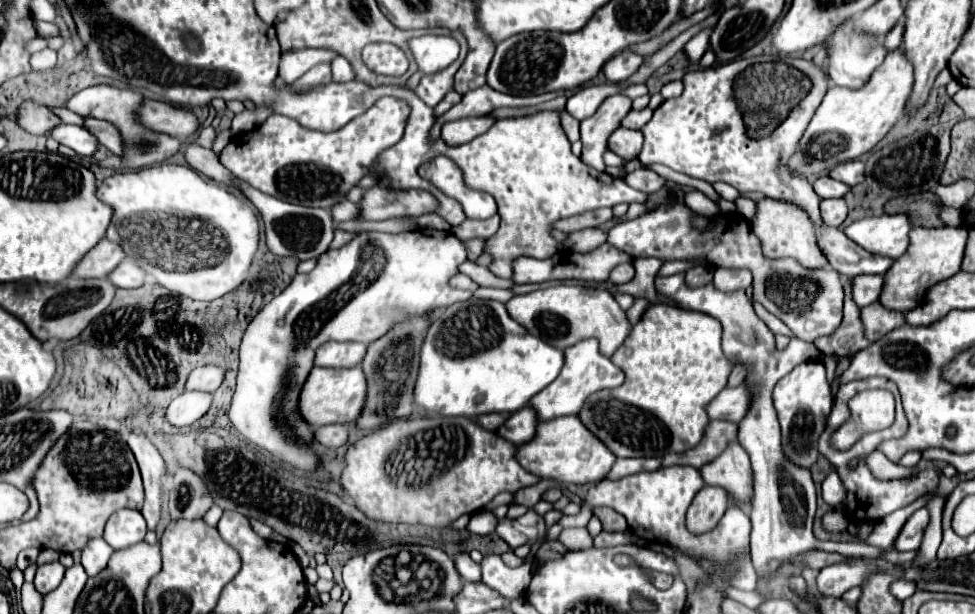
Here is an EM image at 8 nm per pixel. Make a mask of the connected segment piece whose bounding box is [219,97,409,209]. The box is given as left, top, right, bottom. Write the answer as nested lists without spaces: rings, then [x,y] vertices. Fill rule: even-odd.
[[[395,97],[379,99],[369,111],[349,121],[335,133],[309,131],[297,121],[271,115],[257,129],[239,133],[221,151],[219,161],[255,189],[287,203],[331,209],[365,177],[373,161],[401,141],[409,107]]]

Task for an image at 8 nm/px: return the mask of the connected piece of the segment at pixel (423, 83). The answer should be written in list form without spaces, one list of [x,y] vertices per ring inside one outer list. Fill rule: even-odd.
[[[453,33],[453,35],[457,35],[457,39],[461,41],[461,55],[459,55],[459,59],[457,59],[453,65],[449,65],[447,69],[443,69],[441,73],[425,75],[425,77],[419,81],[419,85],[415,87],[417,97],[423,99],[423,103],[429,105],[429,107],[435,107],[449,91],[453,91],[453,75],[457,73],[457,69],[461,67],[463,59],[465,59],[465,55],[467,55],[467,45],[465,45],[463,35],[461,35],[461,33]]]

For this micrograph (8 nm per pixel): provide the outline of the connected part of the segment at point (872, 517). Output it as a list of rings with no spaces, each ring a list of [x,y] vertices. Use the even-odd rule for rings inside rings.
[[[871,377],[871,379],[863,379],[863,381],[851,381],[847,385],[841,385],[841,389],[837,391],[837,397],[835,397],[835,405],[845,405],[851,397],[855,397],[857,393],[861,393],[863,389],[889,389],[893,395],[895,395],[895,403],[897,403],[897,413],[895,413],[895,421],[891,427],[883,429],[883,431],[873,431],[873,433],[865,433],[853,447],[849,447],[847,451],[835,451],[835,447],[831,447],[831,435],[835,433],[835,429],[839,429],[845,421],[847,421],[847,411],[831,411],[829,419],[827,419],[827,429],[823,431],[821,439],[819,439],[819,451],[821,455],[825,455],[831,465],[835,465],[837,473],[841,475],[843,479],[843,485],[847,489],[847,499],[843,501],[843,513],[849,521],[879,521],[883,519],[885,515],[901,509],[901,507],[907,507],[909,503],[913,503],[917,497],[929,493],[931,489],[935,489],[939,485],[939,479],[937,479],[937,471],[933,469],[925,469],[921,471],[917,477],[911,477],[911,481],[877,481],[871,471],[867,469],[867,465],[863,461],[857,461],[855,469],[849,467],[849,461],[851,459],[861,459],[865,455],[869,455],[871,451],[877,449],[877,445],[885,439],[893,439],[893,437],[901,437],[905,435],[907,431],[907,417],[903,413],[903,407],[901,407],[901,397],[899,397],[899,391],[897,391],[897,385],[889,379],[877,379],[877,377]]]

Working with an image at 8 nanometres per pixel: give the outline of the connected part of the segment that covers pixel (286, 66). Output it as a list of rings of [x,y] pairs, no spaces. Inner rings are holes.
[[[299,49],[293,55],[281,55],[281,65],[279,65],[279,75],[285,79],[285,83],[293,83],[299,79],[303,73],[313,69],[315,65],[321,63],[331,63],[329,61],[329,51],[327,51],[327,61],[321,59],[321,49]]]

